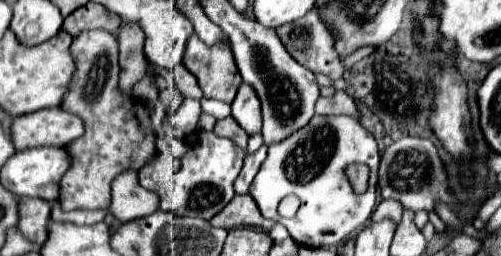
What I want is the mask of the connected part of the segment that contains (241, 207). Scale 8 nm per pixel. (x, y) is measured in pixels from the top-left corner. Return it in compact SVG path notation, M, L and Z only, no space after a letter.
M234 196L222 212L218 212L214 218L210 218L210 224L224 228L224 230L232 230L232 228L270 230L274 226L274 222L262 218L252 196Z

